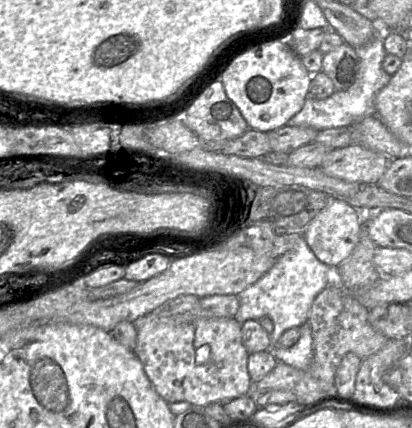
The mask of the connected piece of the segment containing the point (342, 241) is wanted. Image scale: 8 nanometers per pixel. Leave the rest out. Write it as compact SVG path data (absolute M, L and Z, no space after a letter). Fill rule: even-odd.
M332 198L310 221L304 239L318 260L329 267L338 267L353 252L362 232L362 213L345 201Z

